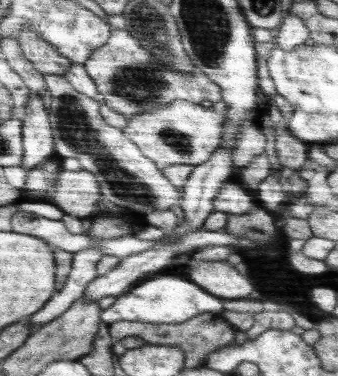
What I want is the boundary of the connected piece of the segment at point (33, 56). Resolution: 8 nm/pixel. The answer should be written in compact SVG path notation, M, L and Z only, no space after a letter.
M21 30L17 40L23 55L39 73L63 76L72 64L55 46L42 40L35 30Z

